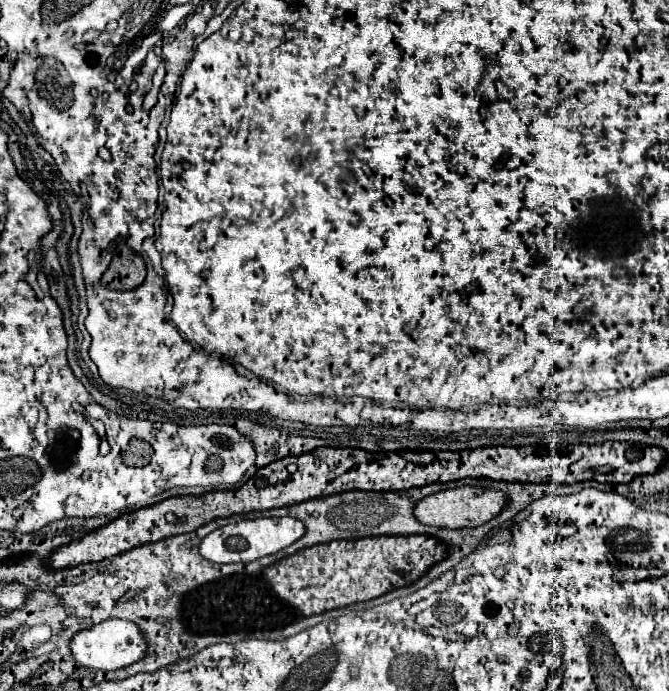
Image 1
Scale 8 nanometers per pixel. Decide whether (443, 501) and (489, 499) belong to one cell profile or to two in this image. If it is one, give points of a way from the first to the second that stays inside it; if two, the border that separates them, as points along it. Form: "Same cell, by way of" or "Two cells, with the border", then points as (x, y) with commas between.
Same cell, by way of (467, 510)

